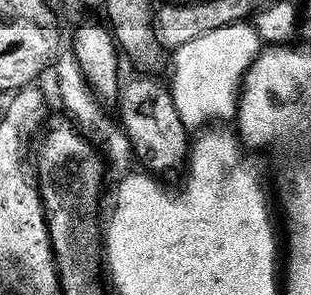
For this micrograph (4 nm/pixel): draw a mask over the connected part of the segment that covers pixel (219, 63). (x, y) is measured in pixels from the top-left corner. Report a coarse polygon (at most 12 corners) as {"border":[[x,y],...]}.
{"border":[[252,23],[173,50],[169,89],[186,131],[236,115],[262,49]]}

